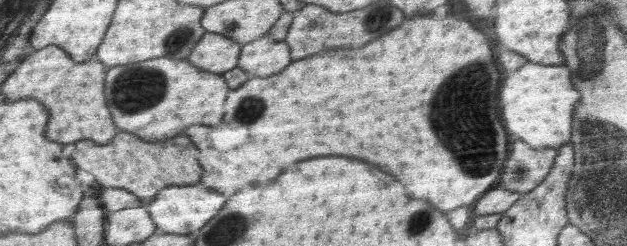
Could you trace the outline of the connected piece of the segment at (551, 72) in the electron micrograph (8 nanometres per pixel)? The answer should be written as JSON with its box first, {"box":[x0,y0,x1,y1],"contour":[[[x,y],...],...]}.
{"box":[500,63,580,149],"contour":[[[526,63],[510,73],[500,89],[502,119],[508,133],[520,137],[534,149],[559,148],[568,144],[572,133],[574,105],[580,93],[570,83],[571,69],[564,64],[548,65]]]}

